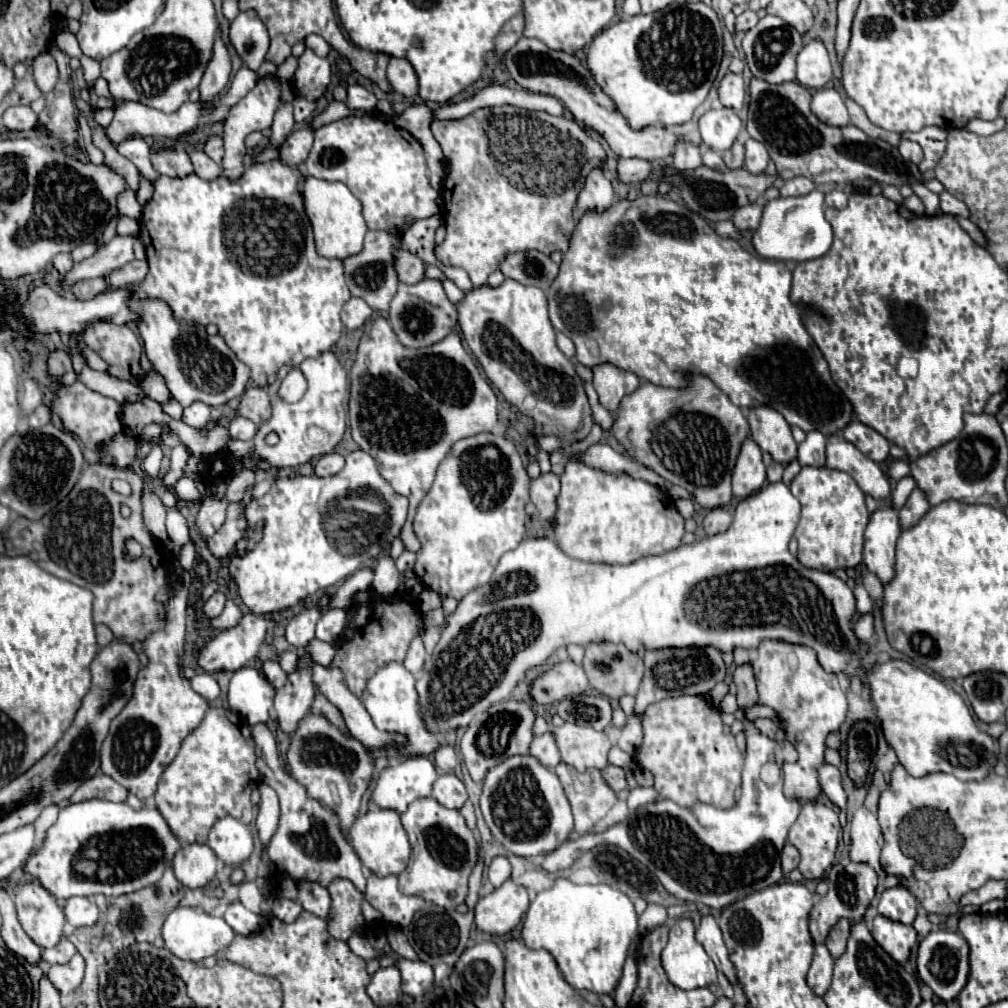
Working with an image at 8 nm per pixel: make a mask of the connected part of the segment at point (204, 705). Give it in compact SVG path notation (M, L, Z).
M184 571L182 587L168 603L168 623L162 631L152 633L144 641L144 651L150 659L148 667L140 669L134 685L132 701L112 721L108 737L102 745L102 773L124 785L138 799L148 799L156 791L156 783L166 765L176 757L182 739L196 729L208 709L208 701L190 689L190 681L180 677L178 655L184 651L184 617L186 617L186 587L190 573Z

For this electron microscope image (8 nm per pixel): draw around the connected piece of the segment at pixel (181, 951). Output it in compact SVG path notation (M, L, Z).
M176 907L166 917L166 921L164 921L162 937L164 937L166 949L172 955L176 955L178 959L184 959L184 961L202 961L204 957L216 955L218 951L226 949L228 943L234 939L234 931L220 917L212 917L208 913L200 913L200 911L194 911L190 907Z

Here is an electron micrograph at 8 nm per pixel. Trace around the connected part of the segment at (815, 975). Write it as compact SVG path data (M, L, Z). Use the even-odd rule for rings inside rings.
M816 945L814 959L806 977L808 987L814 991L814 995L824 997L824 993L828 991L828 985L832 981L832 967L834 967L834 959L830 957L826 945Z

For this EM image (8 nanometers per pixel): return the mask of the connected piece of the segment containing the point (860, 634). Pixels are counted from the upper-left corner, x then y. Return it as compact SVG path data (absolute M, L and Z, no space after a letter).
M866 613L858 619L858 623L854 625L854 633L860 641L868 641L874 635L874 615Z

